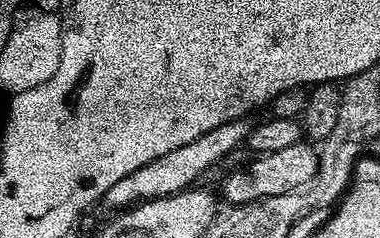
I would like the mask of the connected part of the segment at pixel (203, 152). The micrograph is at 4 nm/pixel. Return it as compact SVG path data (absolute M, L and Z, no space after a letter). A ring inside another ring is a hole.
M246 120L220 124L220 128L212 128L212 132L199 134L192 140L192 144L178 146L168 156L160 156L152 160L152 164L144 164L144 168L136 168L136 172L128 172L124 180L112 184L108 192L104 192L100 206L101 209L121 212L139 202L145 202L153 198L164 198L179 194L182 190L191 189L194 182L205 170L210 170L225 154L230 154L238 145L249 139L252 129L251 123Z

